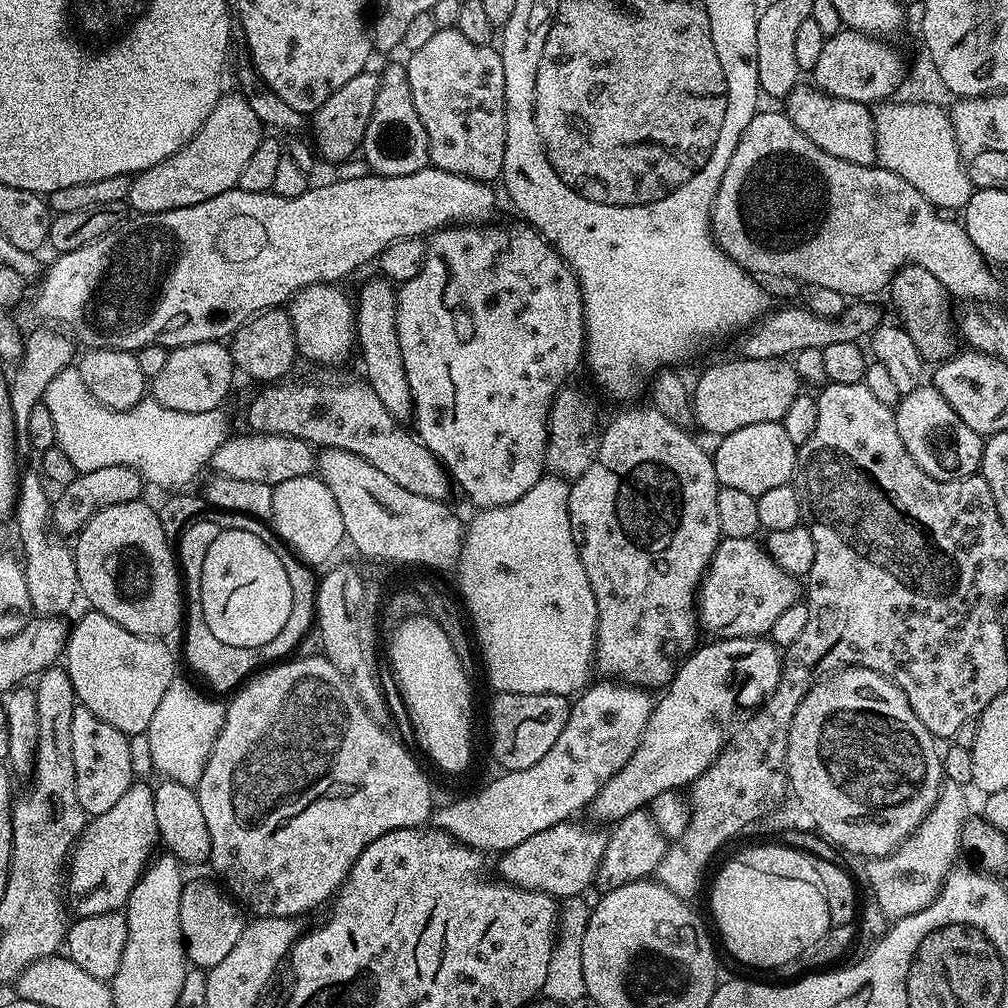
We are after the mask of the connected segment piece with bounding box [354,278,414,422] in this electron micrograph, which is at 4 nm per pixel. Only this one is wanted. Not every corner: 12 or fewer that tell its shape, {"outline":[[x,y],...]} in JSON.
{"outline":[[387,279],[360,288],[363,379],[396,420],[413,419]]}

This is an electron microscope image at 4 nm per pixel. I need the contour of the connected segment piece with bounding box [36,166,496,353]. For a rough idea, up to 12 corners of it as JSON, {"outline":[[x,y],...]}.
{"outline":[[431,166],[238,186],[43,273],[92,348],[227,341],[396,240],[488,222]]}

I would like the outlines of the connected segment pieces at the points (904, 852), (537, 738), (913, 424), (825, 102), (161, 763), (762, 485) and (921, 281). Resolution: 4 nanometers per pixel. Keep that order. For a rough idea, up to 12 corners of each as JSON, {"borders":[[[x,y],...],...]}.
{"borders":[[[945,783],[908,839],[867,861],[888,922],[935,902],[969,815]],[[558,694],[493,695],[492,752],[534,766],[566,730]],[[935,386],[905,392],[896,429],[935,480],[979,473],[984,440]],[[811,83],[782,108],[834,158],[875,165],[873,113]],[[172,680],[146,733],[153,769],[199,784],[225,705]],[[783,423],[742,426],[714,451],[716,482],[757,497],[793,479]],[[922,266],[892,278],[902,326],[924,361],[956,355],[953,301]]]}

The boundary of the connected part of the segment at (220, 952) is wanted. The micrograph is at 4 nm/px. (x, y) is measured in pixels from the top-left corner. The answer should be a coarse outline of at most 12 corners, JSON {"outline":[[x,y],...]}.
{"outline":[[189,879],[180,899],[188,958],[218,966],[242,938],[241,905]]}

